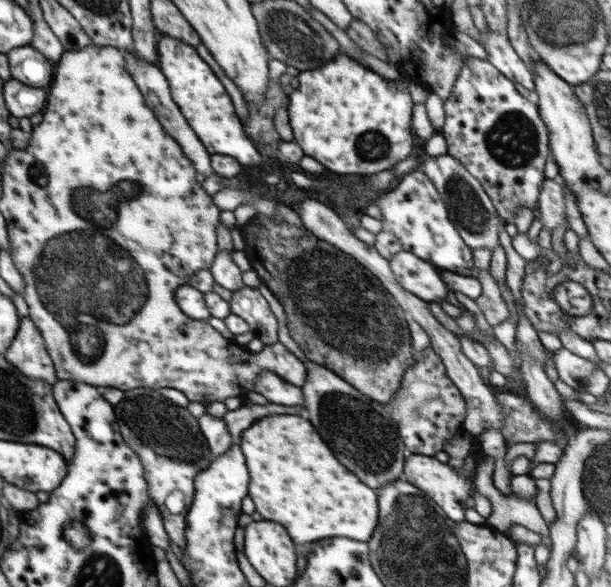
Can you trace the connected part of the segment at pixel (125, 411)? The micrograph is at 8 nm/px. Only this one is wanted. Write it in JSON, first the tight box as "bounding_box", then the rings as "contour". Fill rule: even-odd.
{"bounding_box":[114,388,214,548],"contour":[[[134,388],[124,391],[124,398],[114,406],[114,414],[125,443],[140,457],[150,499],[159,508],[167,535],[180,548],[186,544],[186,515],[195,494],[195,476],[206,470],[214,456],[202,435],[197,419],[186,407],[164,398],[158,390]],[[178,496],[184,500],[180,512],[170,512],[168,498]]]}

